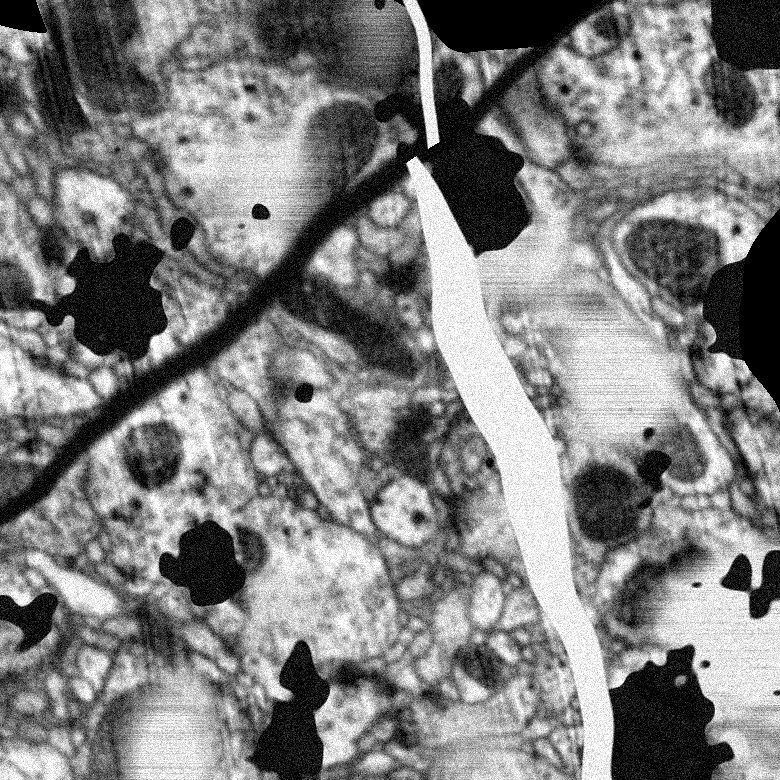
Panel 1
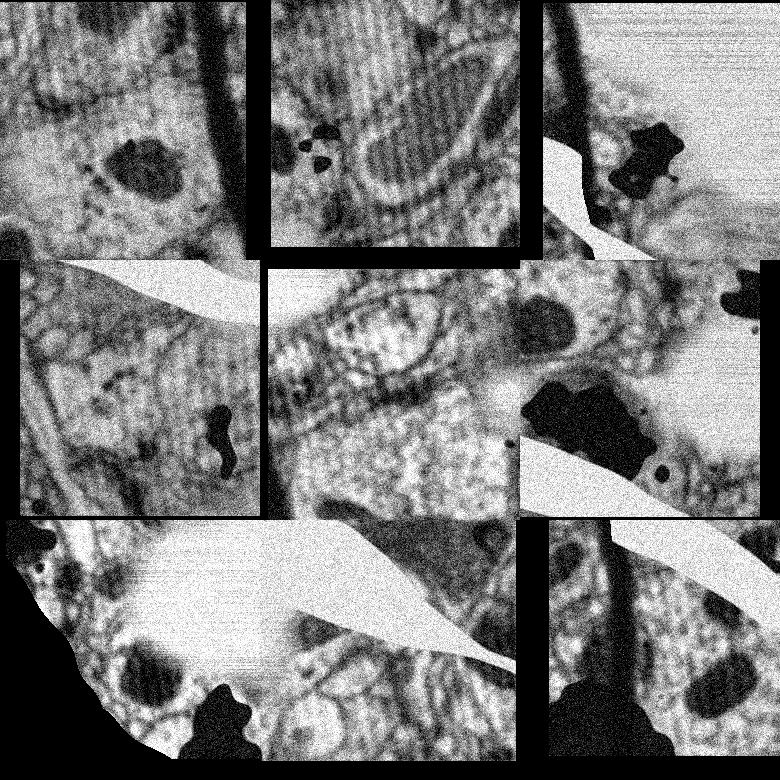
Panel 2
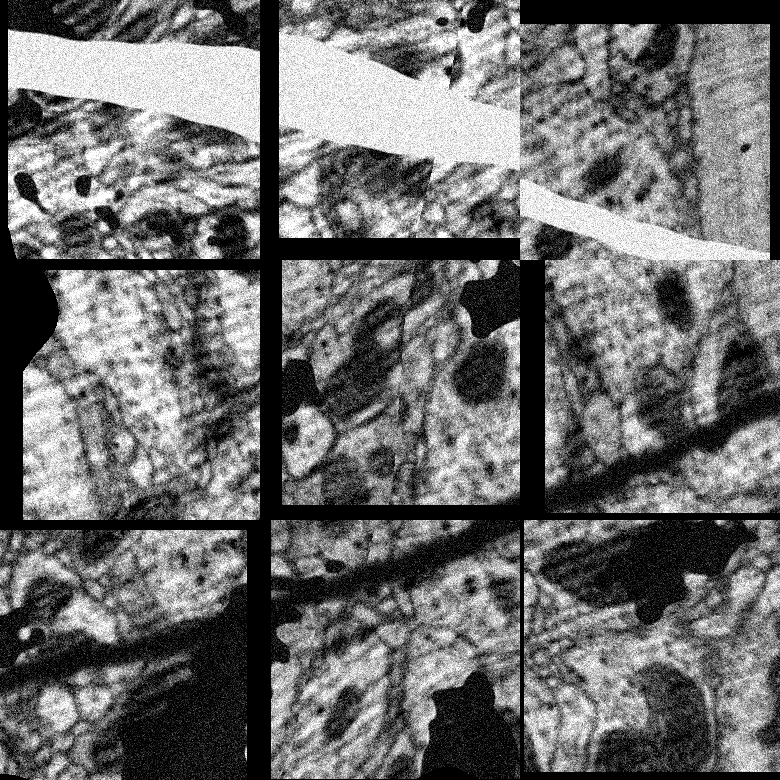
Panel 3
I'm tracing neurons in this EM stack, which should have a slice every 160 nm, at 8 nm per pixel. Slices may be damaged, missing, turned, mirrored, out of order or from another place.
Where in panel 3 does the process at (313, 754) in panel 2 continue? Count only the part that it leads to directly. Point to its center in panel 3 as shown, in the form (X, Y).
(306, 434)

